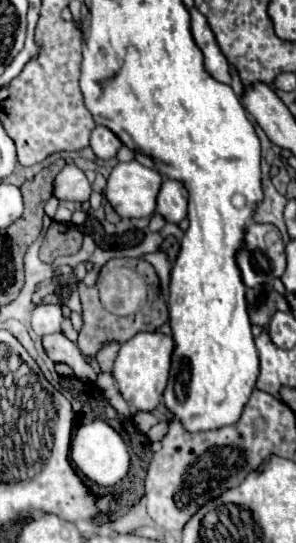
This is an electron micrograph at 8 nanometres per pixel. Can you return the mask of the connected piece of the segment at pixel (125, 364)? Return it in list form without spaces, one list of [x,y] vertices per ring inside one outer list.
[[[146,331],[136,333],[132,339],[128,339],[116,357],[112,377],[118,383],[118,389],[128,405],[132,405],[138,411],[154,411],[162,399],[168,371],[170,371],[170,357],[174,351],[174,339],[172,335],[164,335],[160,331]]]

